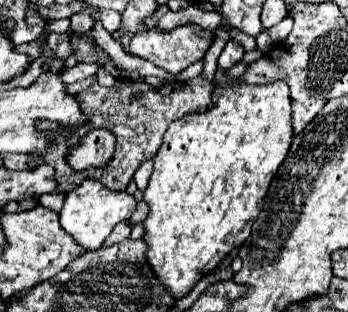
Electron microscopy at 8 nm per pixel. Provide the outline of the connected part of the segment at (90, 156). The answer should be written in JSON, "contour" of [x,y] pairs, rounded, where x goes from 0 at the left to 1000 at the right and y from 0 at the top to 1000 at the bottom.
{"contour":[[[259,417],[218,468],[201,474],[190,513],[224,513],[224,551],[247,538],[299,538],[328,506],[333,442],[316,417]]]}

